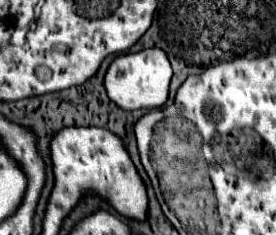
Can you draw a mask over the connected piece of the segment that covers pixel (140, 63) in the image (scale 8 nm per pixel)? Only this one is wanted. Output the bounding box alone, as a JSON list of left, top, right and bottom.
[105,48,173,110]

